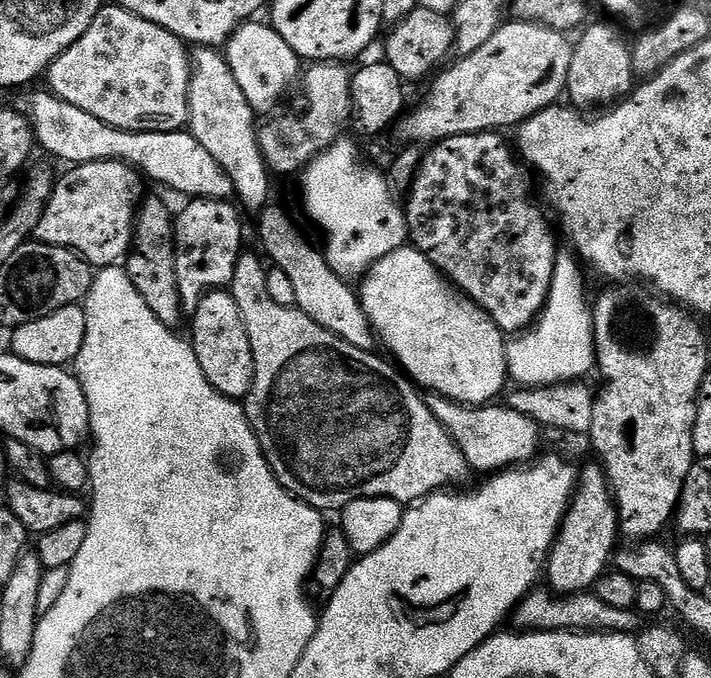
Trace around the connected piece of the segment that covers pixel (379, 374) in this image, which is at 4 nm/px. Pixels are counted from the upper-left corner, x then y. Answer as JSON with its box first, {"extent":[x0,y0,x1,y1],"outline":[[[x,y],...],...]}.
{"extent":[230,254,470,510],"outline":[[[248,254],[240,255],[234,266],[234,278],[230,285],[230,291],[234,302],[238,302],[238,310],[242,314],[242,322],[246,326],[246,334],[250,338],[250,346],[254,354],[254,382],[250,394],[244,397],[242,403],[244,413],[248,416],[250,426],[264,451],[264,461],[272,467],[272,473],[275,474],[277,482],[287,492],[291,492],[300,500],[305,500],[312,508],[321,510],[327,510],[327,508],[343,510],[346,505],[354,502],[360,496],[362,498],[389,496],[397,500],[399,504],[411,506],[423,500],[424,497],[431,496],[433,492],[447,489],[449,486],[463,485],[460,483],[470,476],[466,458],[462,458],[462,450],[458,450],[458,446],[450,438],[448,431],[438,422],[438,418],[434,418],[434,414],[428,408],[427,399],[423,395],[419,396],[421,393],[418,391],[417,385],[413,384],[407,375],[397,371],[383,355],[376,356],[375,351],[367,352],[358,346],[350,346],[350,342],[330,334],[330,330],[326,330],[322,326],[318,326],[318,322],[306,318],[306,314],[302,314],[297,307],[278,306],[278,302],[274,302],[270,298],[270,290],[266,290],[267,281],[268,274],[265,265],[260,265],[258,257],[248,256]]]}

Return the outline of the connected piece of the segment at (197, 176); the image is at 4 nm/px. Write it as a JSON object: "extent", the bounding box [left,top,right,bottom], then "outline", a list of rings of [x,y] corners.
{"extent":[23,90,233,200],"outline":[[[51,90],[44,92],[32,92],[24,100],[23,111],[28,117],[28,123],[32,125],[32,134],[37,145],[40,144],[52,156],[65,160],[65,165],[75,166],[78,164],[89,164],[90,162],[102,162],[103,160],[121,160],[123,164],[129,164],[137,172],[148,176],[156,184],[165,184],[176,192],[181,192],[184,198],[199,198],[201,200],[227,200],[233,195],[232,183],[214,162],[214,158],[206,151],[206,146],[194,138],[191,131],[181,130],[179,132],[127,132],[118,130],[114,126],[106,126],[94,114],[86,114],[86,110],[78,110],[78,106],[70,106],[70,102],[56,96]]]}

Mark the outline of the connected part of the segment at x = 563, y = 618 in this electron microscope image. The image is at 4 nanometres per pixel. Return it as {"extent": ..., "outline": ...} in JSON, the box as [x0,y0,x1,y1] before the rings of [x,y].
{"extent":[515,586,637,634],"outline":[[[540,586],[529,592],[528,596],[516,607],[515,627],[533,632],[622,632],[632,634],[637,631],[637,613],[633,610],[617,610],[606,606],[602,598],[591,591],[577,592],[574,596],[553,594],[547,587]]]}

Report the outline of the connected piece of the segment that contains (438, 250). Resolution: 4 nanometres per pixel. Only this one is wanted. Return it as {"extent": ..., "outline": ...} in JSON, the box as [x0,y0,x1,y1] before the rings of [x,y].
{"extent":[403,132,556,334],"outline":[[[479,132],[478,134],[462,134],[449,140],[442,140],[427,151],[420,168],[416,171],[416,179],[406,193],[408,205],[403,205],[404,217],[408,219],[408,239],[411,247],[417,248],[431,264],[436,265],[451,283],[455,284],[465,296],[469,296],[500,327],[505,334],[519,334],[529,328],[544,308],[546,298],[550,294],[550,286],[556,270],[556,236],[552,233],[552,224],[544,213],[545,205],[532,197],[532,180],[529,169],[518,159],[517,153],[503,140],[500,132]]]}

